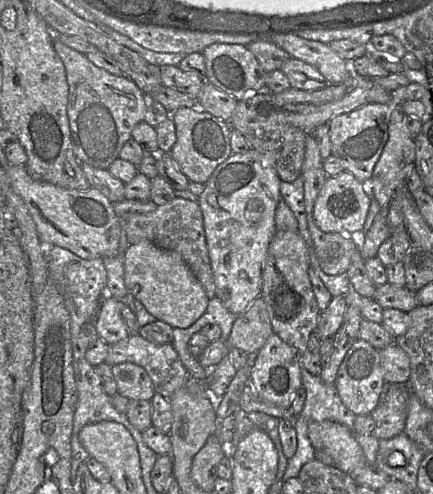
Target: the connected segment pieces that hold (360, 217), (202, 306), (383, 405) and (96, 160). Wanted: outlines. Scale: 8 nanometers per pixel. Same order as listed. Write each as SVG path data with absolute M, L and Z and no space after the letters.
M344 170L337 176L326 178L313 209L314 220L324 232L344 234L358 240L371 198L367 185Z
M148 240L129 244L123 256L124 283L128 294L141 303L157 320L162 320L172 328L188 328L206 311L209 299L198 279L182 256L172 250L159 248Z
M385 383L378 405L371 413L375 423L373 436L386 440L404 433L410 394L407 384Z
M54 39L53 48L61 59L68 85L67 117L74 155L80 164L108 169L133 128L144 120L148 97L125 75L117 76L90 62L86 55Z

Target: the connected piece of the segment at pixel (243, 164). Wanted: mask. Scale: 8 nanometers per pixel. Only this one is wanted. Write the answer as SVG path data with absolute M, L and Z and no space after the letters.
M254 149L243 154L231 154L217 166L205 184L203 193L197 197L203 215L204 231L212 269L216 295L224 306L235 315L243 313L262 291L262 266L269 245L277 231L276 207L280 201L280 178L271 155Z

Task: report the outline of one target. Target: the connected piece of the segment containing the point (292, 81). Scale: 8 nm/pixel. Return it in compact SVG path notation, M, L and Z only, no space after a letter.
M291 57L284 62L280 70L287 77L291 88L296 90L317 91L328 85L315 68Z

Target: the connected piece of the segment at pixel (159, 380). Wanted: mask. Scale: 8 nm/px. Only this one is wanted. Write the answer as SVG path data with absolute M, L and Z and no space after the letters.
M138 334L128 335L126 339L111 344L105 361L111 366L132 362L143 367L152 380L154 391L167 399L185 385L189 376L172 344L155 344Z

